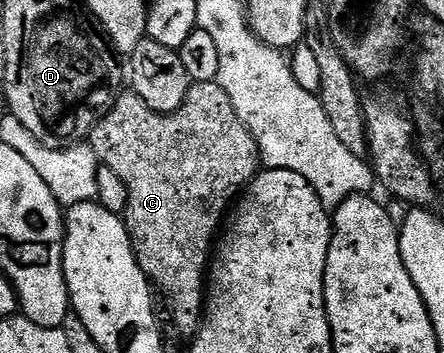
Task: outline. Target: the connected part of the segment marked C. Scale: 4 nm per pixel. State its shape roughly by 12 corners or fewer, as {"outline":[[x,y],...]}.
{"outline":[[216,81],[92,128],[138,267],[195,334],[260,148]]}

